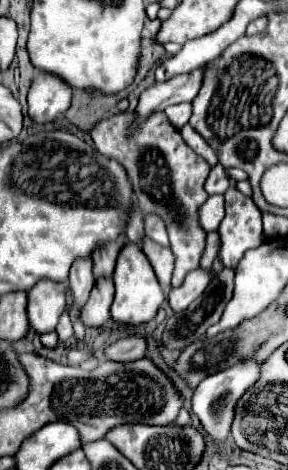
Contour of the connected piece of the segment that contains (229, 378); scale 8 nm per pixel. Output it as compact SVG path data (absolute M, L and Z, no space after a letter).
M248 359L248 361L244 361L242 369L228 369L228 371L218 371L214 375L208 375L194 389L194 393L192 393L192 409L190 411L200 419L202 433L214 447L220 447L228 439L236 403L246 393L246 389L252 387L258 381L258 377L260 377L260 363L256 359Z

